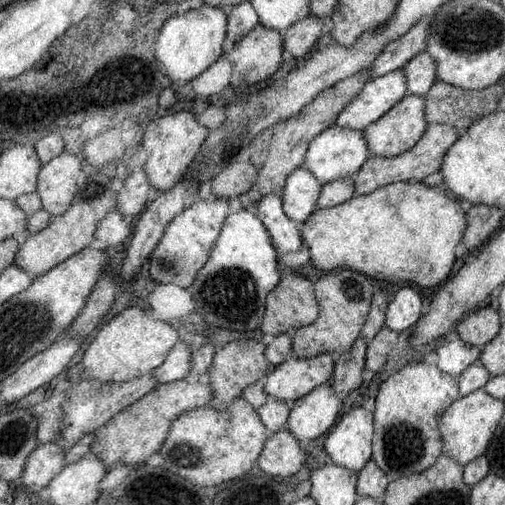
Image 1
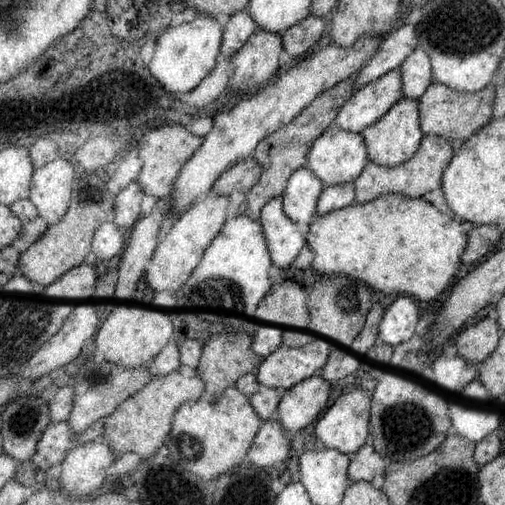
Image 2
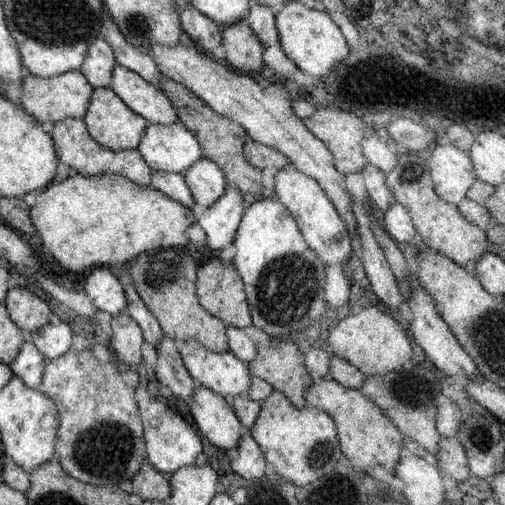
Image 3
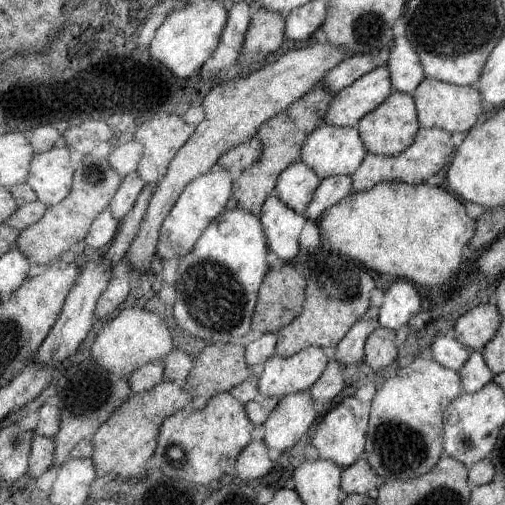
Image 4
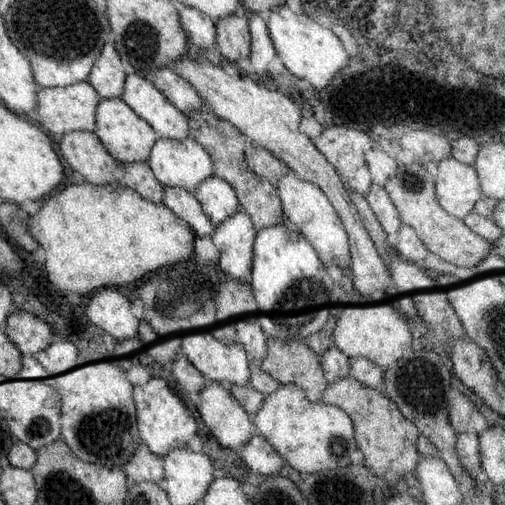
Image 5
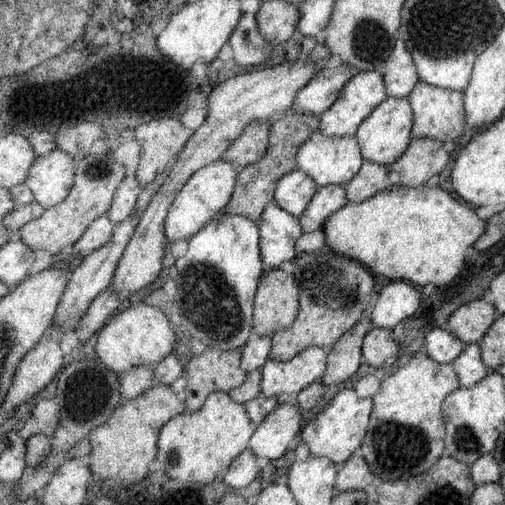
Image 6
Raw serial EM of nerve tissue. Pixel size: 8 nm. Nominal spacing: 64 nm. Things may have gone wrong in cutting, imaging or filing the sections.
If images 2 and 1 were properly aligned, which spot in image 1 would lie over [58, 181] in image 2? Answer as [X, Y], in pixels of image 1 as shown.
[61, 174]

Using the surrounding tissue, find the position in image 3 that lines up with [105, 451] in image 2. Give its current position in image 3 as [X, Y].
[397, 463]

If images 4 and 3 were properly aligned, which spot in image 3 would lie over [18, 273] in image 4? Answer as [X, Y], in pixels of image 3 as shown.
[486, 270]

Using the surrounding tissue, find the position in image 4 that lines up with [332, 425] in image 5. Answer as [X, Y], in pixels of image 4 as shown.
[178, 432]

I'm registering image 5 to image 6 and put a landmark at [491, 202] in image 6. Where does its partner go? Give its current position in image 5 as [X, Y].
[19, 194]

